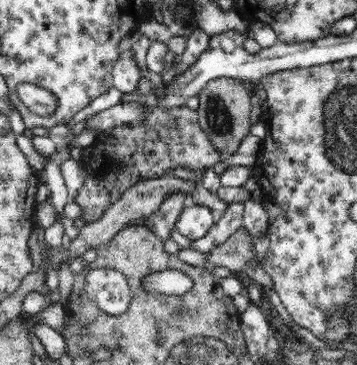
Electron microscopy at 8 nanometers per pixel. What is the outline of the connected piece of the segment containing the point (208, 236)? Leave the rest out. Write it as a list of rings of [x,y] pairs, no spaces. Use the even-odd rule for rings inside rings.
[[[244,203],[228,204],[224,212],[217,216],[214,226],[202,238],[192,240],[188,248],[206,253],[226,242],[226,239],[243,226],[242,216],[244,216]]]

